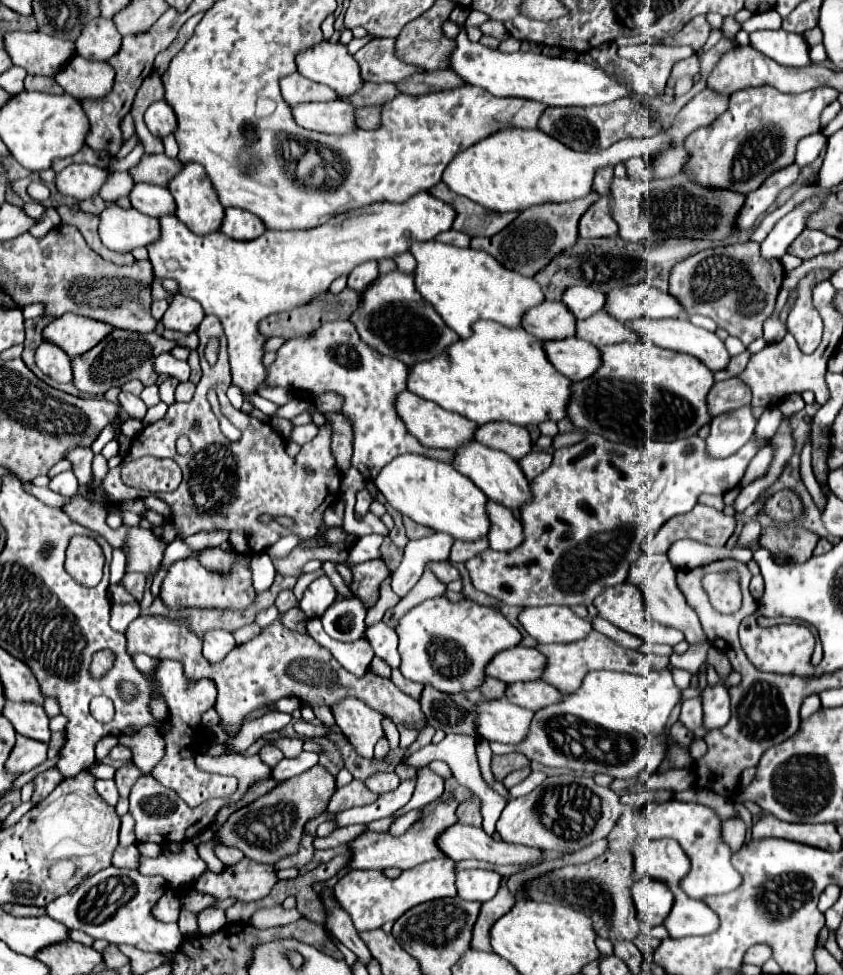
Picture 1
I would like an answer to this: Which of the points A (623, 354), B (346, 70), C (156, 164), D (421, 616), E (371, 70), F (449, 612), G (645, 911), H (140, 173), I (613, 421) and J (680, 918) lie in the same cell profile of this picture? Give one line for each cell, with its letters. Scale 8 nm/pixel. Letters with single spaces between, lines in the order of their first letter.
A I
B
C H
D F
E
G
J

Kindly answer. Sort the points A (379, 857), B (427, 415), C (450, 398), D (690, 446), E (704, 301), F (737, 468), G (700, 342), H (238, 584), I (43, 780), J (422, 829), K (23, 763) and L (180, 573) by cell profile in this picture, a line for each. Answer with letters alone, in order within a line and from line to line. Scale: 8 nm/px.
A J
B
C
D F
E
G
H L
I
K

